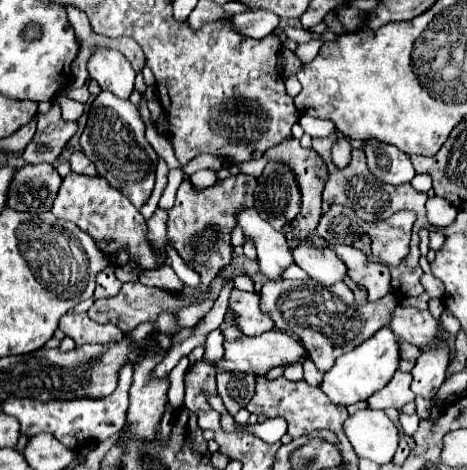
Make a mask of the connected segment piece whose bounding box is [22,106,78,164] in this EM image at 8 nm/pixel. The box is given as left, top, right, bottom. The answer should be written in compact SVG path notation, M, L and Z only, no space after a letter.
M52 108L48 114L38 116L38 130L30 144L26 146L22 158L26 164L42 164L56 162L68 140L76 134L76 122L64 122L60 116L60 108Z

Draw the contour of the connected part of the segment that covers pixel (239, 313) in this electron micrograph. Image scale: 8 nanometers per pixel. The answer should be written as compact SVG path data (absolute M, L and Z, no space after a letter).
M234 288L230 294L230 308L236 314L236 326L244 334L268 332L274 328L272 318L260 310L260 294L258 292L244 292Z

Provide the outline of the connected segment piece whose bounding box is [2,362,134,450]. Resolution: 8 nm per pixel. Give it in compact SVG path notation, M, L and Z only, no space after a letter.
M132 362L120 370L118 388L104 398L72 398L72 400L48 400L40 402L34 398L10 398L2 402L2 412L14 416L20 422L20 432L36 436L42 432L54 434L66 448L76 450L90 442L106 442L112 434L124 428L124 414L128 408L128 388L132 380Z

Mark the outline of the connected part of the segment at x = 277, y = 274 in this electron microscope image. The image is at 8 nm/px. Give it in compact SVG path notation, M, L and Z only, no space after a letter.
M246 208L236 214L236 224L242 228L244 236L254 242L258 250L260 272L268 280L282 280L282 272L294 264L292 248L282 232L274 230L268 220L256 214L256 208Z

